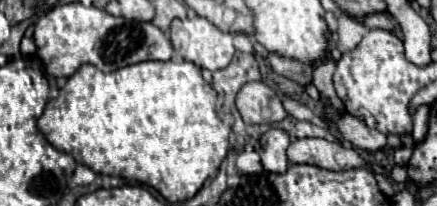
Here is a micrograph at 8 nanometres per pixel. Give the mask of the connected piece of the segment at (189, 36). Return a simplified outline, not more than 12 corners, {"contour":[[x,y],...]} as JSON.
{"contour":[[200,16],[174,20],[178,58],[212,72],[236,52],[232,36]]}

